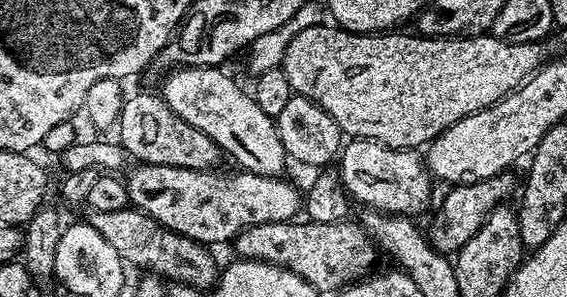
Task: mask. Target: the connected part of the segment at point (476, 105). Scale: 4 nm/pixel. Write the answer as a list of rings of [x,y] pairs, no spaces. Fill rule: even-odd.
[[[328,23],[328,25],[311,25],[308,29],[303,30],[300,28],[284,53],[281,67],[289,79],[292,90],[300,97],[307,97],[311,101],[316,101],[322,109],[329,111],[329,115],[333,115],[333,119],[339,124],[339,128],[343,130],[344,134],[350,135],[352,138],[367,138],[371,141],[378,141],[389,149],[418,150],[420,147],[434,141],[440,133],[443,133],[453,123],[457,123],[461,119],[481,111],[484,106],[492,105],[502,97],[512,94],[519,88],[528,74],[536,68],[539,61],[537,57],[540,46],[535,43],[513,45],[509,41],[502,41],[496,37],[491,37],[487,39],[487,42],[483,42],[484,38],[479,35],[473,37],[460,36],[458,39],[451,39],[455,41],[446,41],[443,35],[414,35],[415,37],[410,37],[407,33],[393,32],[383,31],[378,35],[350,33],[347,29],[340,29],[331,23]]]

